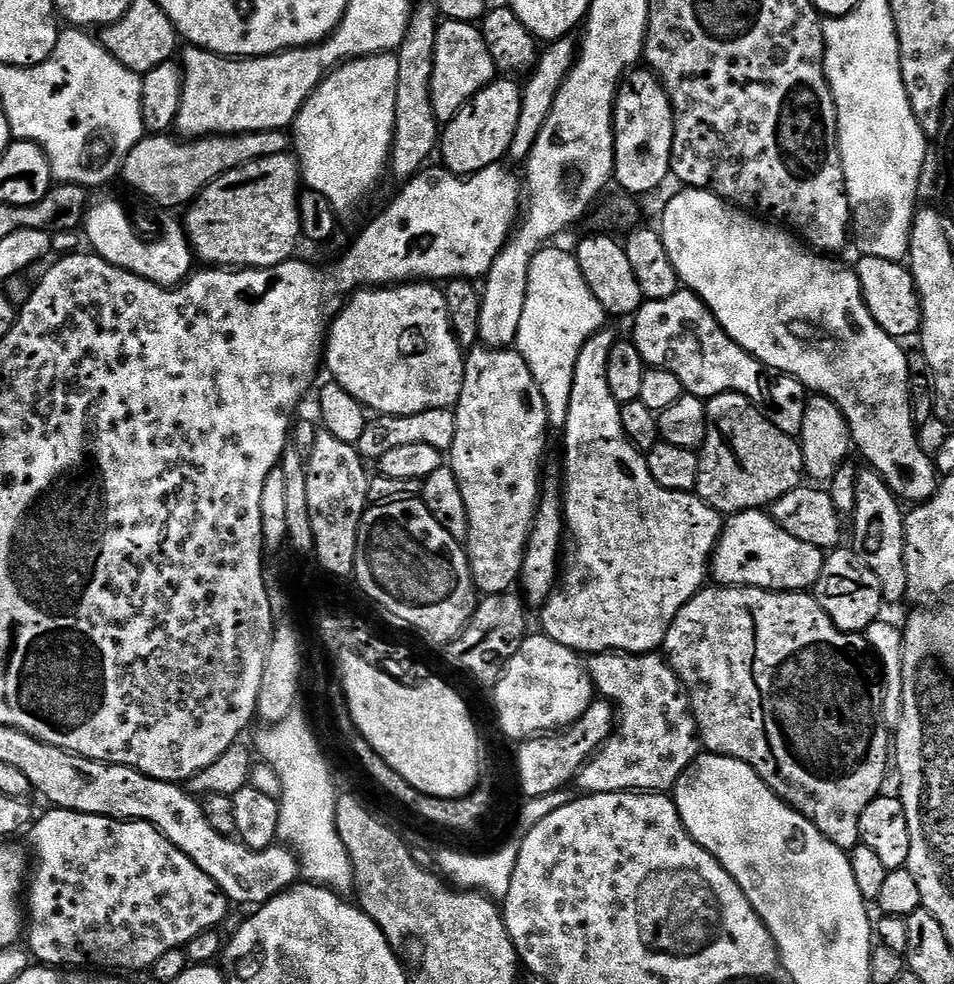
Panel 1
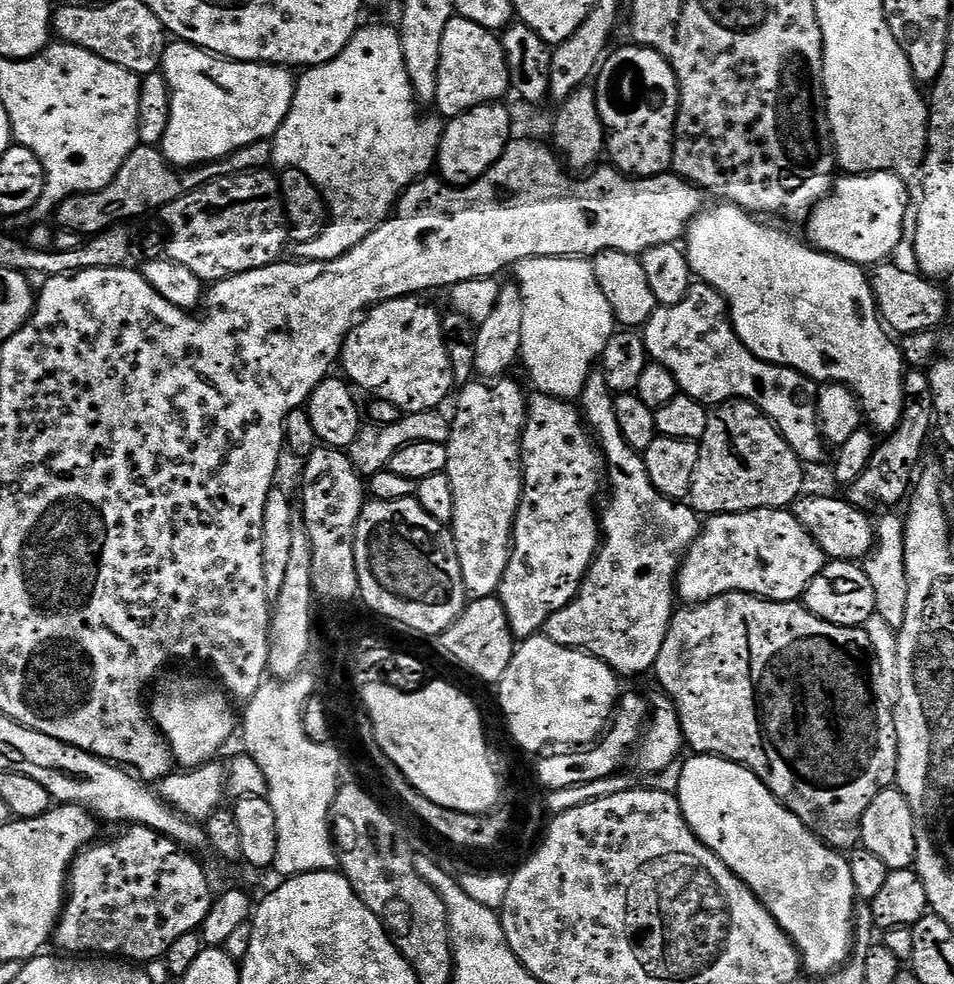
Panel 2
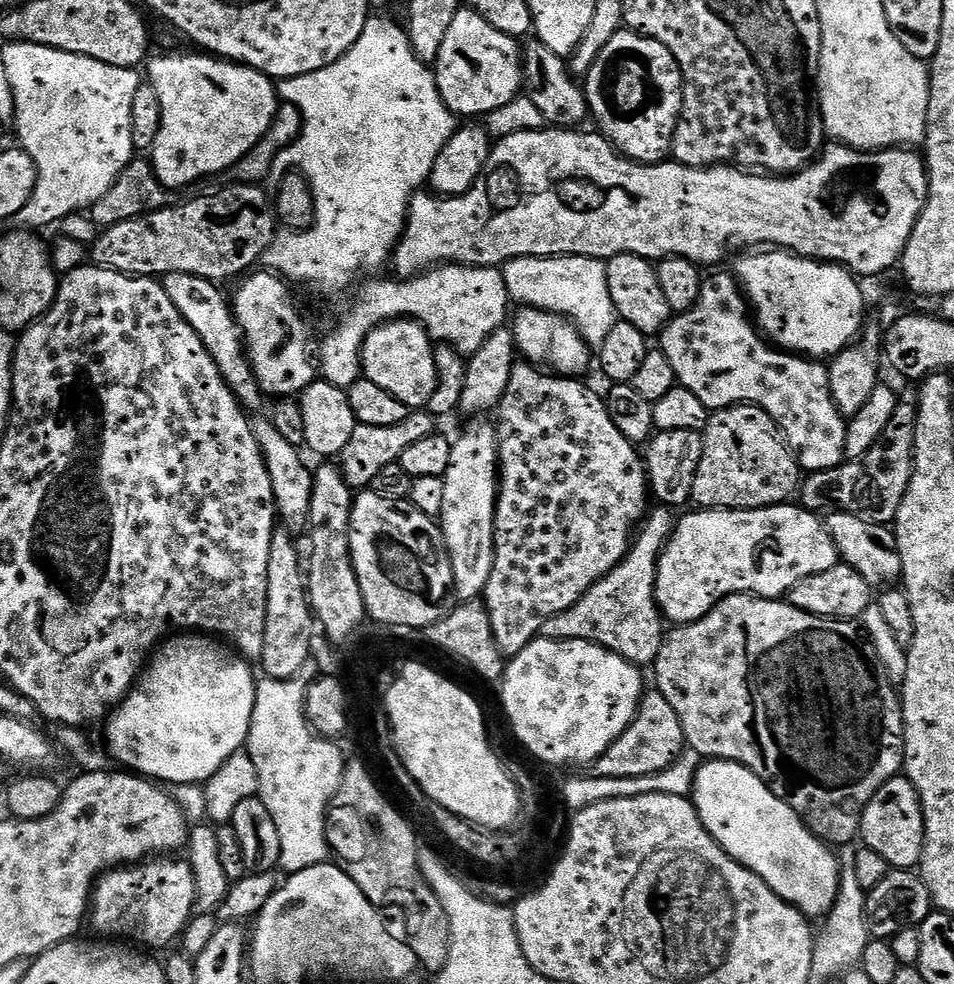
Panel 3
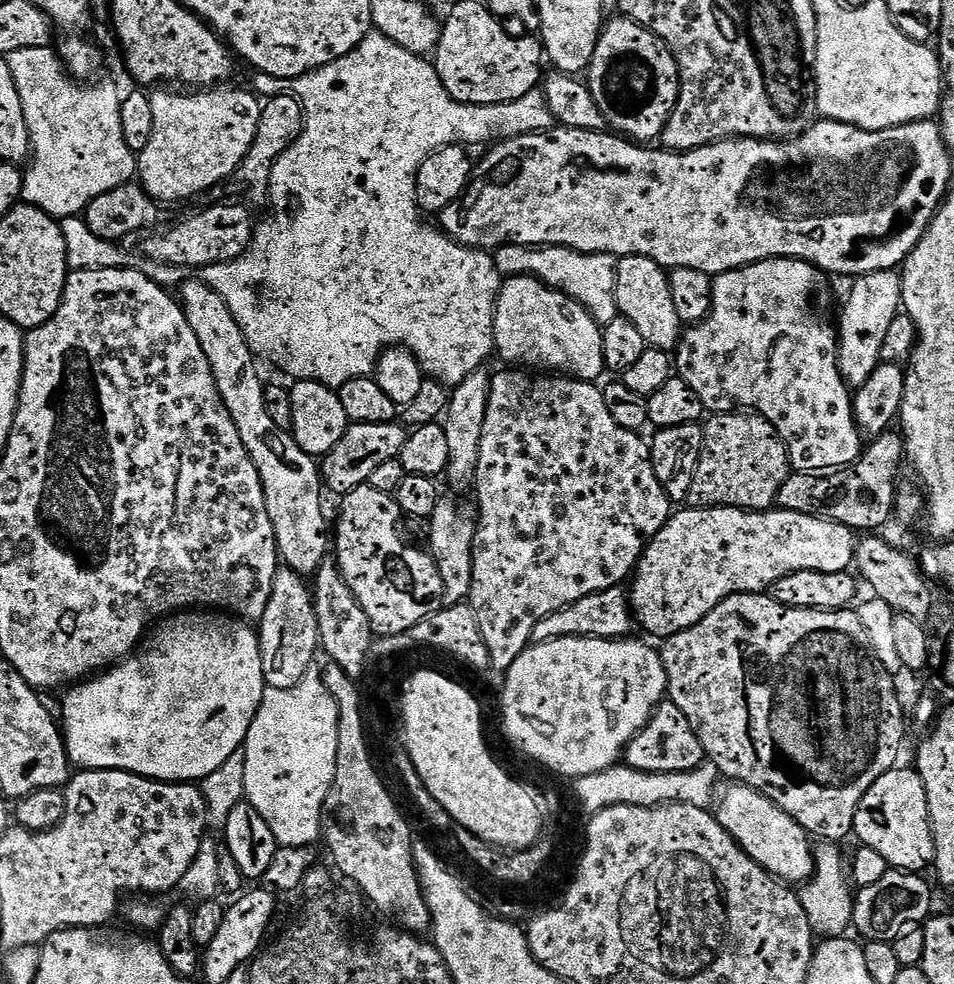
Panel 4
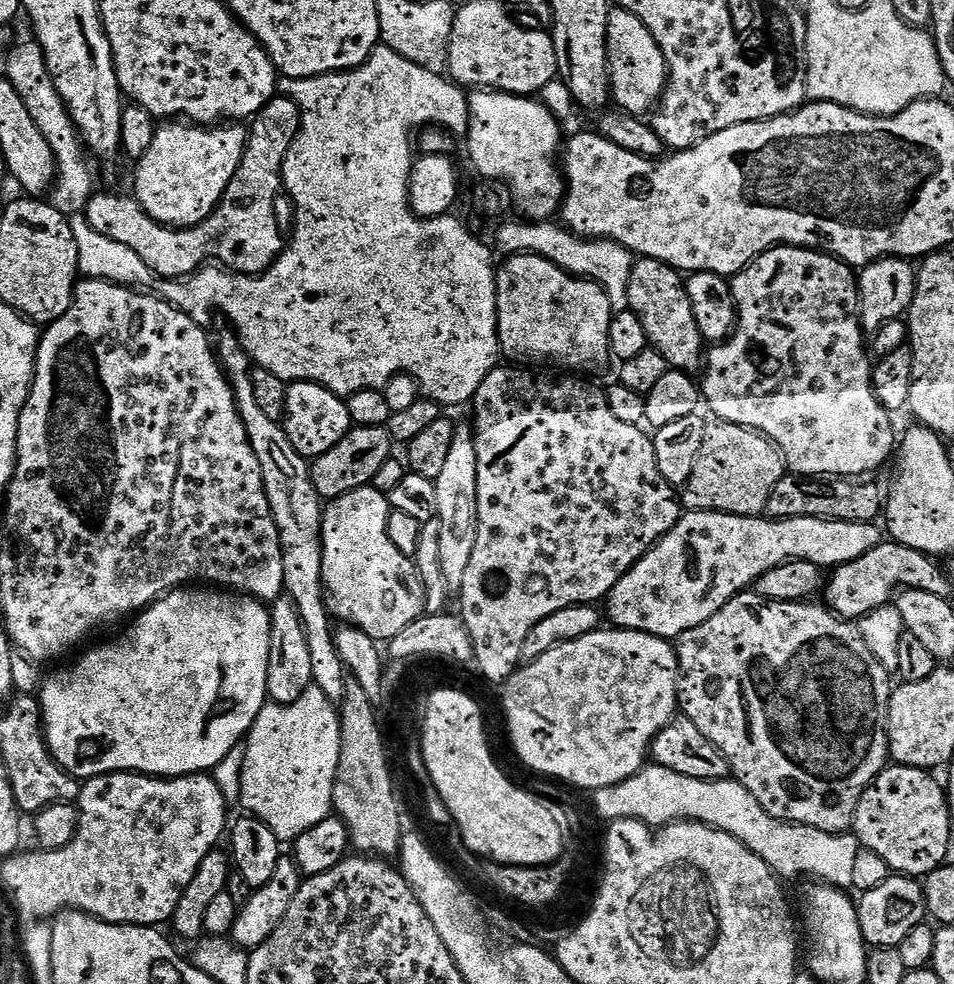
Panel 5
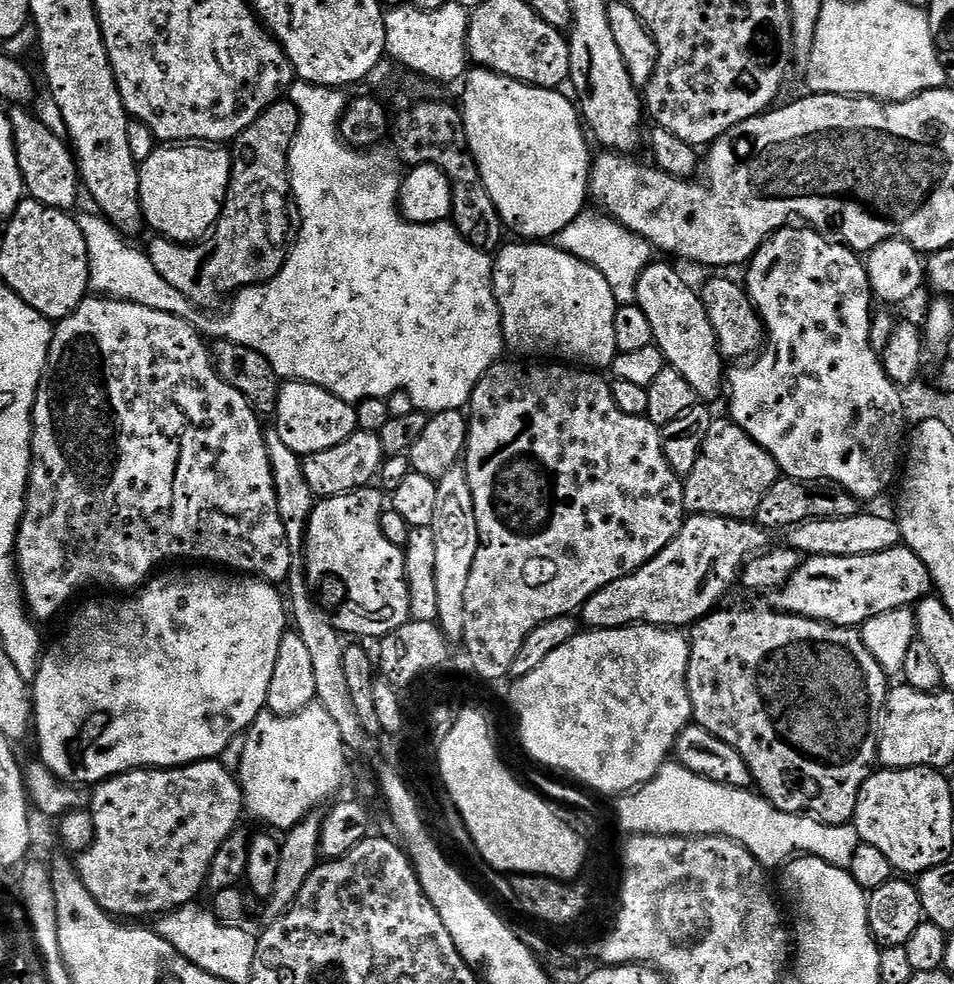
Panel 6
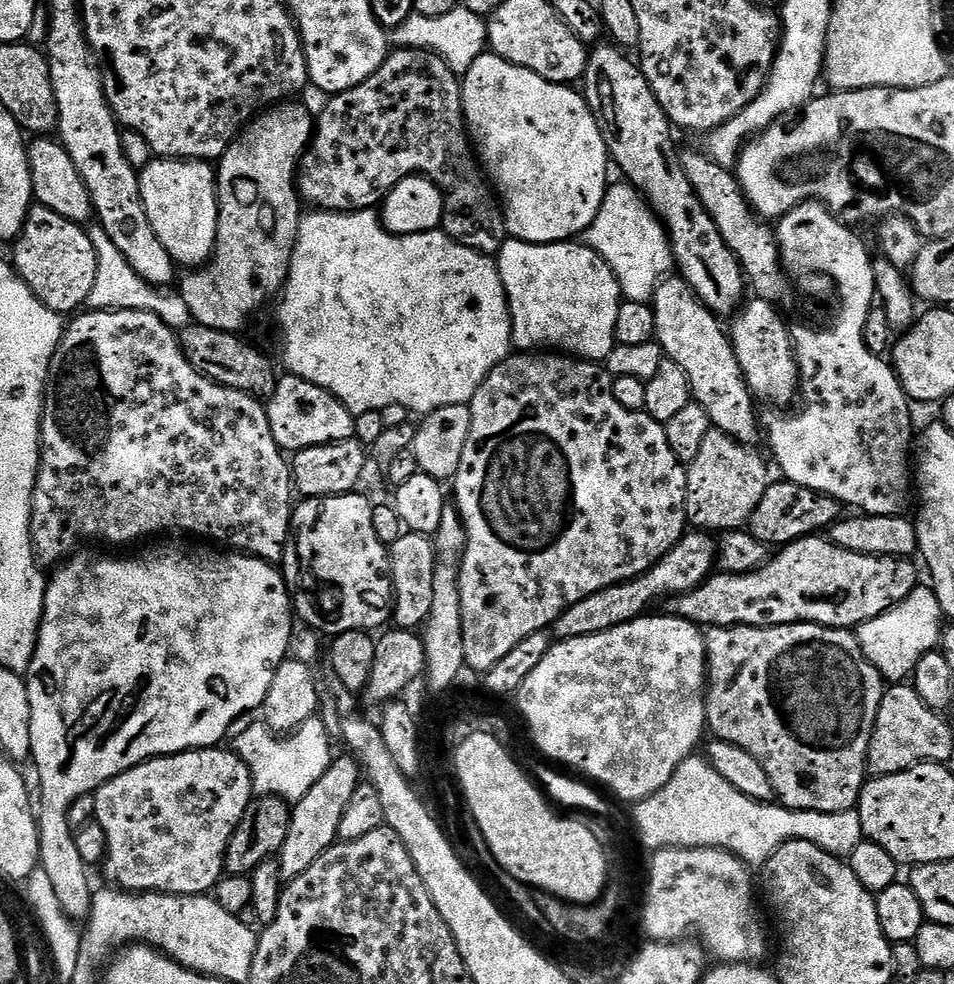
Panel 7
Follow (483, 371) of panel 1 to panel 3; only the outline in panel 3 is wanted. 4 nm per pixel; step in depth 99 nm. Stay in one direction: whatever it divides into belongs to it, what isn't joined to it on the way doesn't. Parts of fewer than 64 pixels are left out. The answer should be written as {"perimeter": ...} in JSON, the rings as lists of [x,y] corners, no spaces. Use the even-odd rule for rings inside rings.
{"perimeter":[[[488,418],[467,421],[464,433],[455,437],[450,466],[442,486],[442,510],[438,517],[440,532],[454,572],[455,599],[460,602],[480,600],[484,595],[490,570],[494,566],[494,518],[498,491],[498,465],[500,450],[496,447],[496,426]]]}

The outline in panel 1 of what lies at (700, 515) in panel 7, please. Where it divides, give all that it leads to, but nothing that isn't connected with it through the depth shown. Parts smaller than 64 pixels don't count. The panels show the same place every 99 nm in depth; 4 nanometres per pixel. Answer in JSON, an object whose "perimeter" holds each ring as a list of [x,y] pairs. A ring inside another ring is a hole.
{"perimeter":[[[723,392],[711,397],[707,405],[708,433],[704,447],[698,452],[700,473],[695,495],[721,514],[735,514],[767,509],[775,500],[782,498],[782,494],[790,494],[790,490],[801,487],[806,473],[797,437],[782,434],[782,430],[766,419],[741,392]]]}

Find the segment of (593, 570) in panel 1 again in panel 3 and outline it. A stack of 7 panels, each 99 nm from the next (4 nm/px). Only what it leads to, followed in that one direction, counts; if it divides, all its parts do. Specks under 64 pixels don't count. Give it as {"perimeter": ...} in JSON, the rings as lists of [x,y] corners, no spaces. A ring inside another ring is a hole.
{"perimeter":[[[653,507],[639,525],[632,541],[632,547],[624,556],[624,561],[614,570],[610,570],[610,574],[606,574],[606,578],[602,578],[578,603],[570,606],[570,610],[552,616],[546,621],[542,629],[543,639],[585,640],[626,658],[634,665],[655,665],[658,650],[666,635],[666,624],[660,615],[660,608],[656,605],[656,562],[663,554],[665,544],[672,537],[676,522],[677,517],[667,507]]]}

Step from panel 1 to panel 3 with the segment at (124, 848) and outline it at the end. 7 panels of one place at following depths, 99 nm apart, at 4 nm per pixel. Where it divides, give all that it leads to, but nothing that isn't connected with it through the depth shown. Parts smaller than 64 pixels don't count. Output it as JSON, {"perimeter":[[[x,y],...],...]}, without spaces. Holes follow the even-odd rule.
{"perimeter":[[[149,858],[131,866],[113,868],[96,881],[90,901],[90,924],[92,920],[94,931],[116,942],[131,942],[145,949],[164,948],[179,941],[180,933],[193,917],[195,904],[194,874],[187,859]]]}

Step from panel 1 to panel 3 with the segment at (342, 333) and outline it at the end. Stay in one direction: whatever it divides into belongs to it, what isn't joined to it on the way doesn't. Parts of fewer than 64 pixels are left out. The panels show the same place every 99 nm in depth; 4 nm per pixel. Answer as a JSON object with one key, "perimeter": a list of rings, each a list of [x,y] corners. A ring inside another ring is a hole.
{"perimeter":[[[390,320],[379,324],[364,339],[360,351],[360,366],[363,379],[382,386],[389,394],[394,394],[410,410],[425,407],[434,394],[436,367],[434,366],[434,341],[416,320]]]}

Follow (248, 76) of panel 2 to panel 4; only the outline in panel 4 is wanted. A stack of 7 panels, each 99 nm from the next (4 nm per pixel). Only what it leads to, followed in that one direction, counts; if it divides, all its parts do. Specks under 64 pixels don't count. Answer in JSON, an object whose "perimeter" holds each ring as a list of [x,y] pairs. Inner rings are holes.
{"perimeter":[[[217,86],[207,90],[156,90],[151,93],[152,105],[154,106],[154,134],[150,134],[150,142],[146,150],[138,154],[138,180],[143,184],[145,192],[157,202],[165,205],[172,204],[175,200],[192,200],[195,196],[200,196],[203,192],[211,190],[215,184],[220,184],[224,179],[231,177],[235,173],[236,167],[246,158],[254,138],[258,134],[258,122],[260,121],[261,101],[256,101],[255,91],[247,92],[244,88],[232,88],[233,86]]]}

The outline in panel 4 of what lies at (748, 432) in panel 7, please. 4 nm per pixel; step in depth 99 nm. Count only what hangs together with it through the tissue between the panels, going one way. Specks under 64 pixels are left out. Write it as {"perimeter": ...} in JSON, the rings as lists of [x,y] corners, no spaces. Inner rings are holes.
{"perimeter":[[[622,256],[616,262],[616,310],[640,331],[645,345],[671,353],[680,343],[682,321],[670,298],[668,272],[661,264],[645,256]]]}

